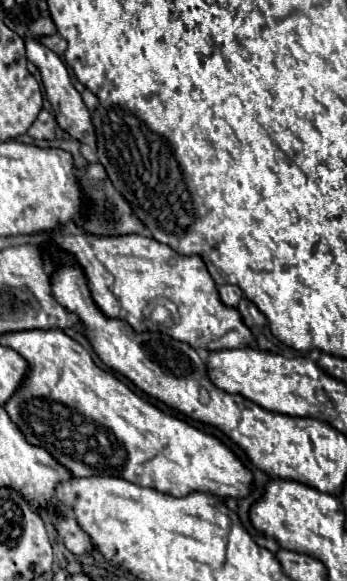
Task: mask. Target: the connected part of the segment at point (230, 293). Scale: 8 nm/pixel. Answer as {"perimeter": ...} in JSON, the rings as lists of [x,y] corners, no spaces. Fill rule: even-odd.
{"perimeter":[[[223,284],[219,286],[219,296],[221,296],[221,302],[227,304],[227,306],[237,306],[243,292],[239,286],[233,286],[233,284]]]}

